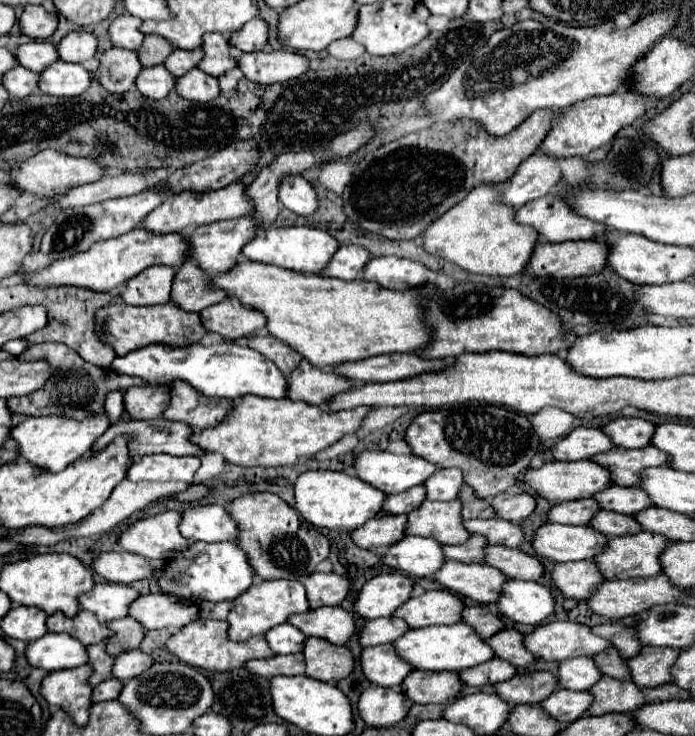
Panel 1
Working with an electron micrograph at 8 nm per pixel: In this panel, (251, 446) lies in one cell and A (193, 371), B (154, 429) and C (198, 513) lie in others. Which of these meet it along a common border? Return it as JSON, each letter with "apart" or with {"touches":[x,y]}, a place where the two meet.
{"A":{"touches":[261,396]},"B":{"touches":[196,443]},"C":"apart"}

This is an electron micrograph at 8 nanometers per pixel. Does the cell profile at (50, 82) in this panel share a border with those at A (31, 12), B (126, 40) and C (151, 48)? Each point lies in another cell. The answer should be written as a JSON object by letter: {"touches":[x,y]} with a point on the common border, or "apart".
{"A":"apart","B":"apart","C":"apart"}

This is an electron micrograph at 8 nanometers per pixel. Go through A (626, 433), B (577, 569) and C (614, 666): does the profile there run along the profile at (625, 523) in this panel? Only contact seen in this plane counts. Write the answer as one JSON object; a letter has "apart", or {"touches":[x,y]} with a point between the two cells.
{"A":"apart","B":"apart","C":"apart"}

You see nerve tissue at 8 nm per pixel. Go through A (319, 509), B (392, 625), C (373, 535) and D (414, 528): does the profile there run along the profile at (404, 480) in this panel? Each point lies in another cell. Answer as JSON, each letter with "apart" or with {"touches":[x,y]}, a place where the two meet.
{"A":{"touches":[371,485]},"B":"apart","C":"apart","D":"apart"}

